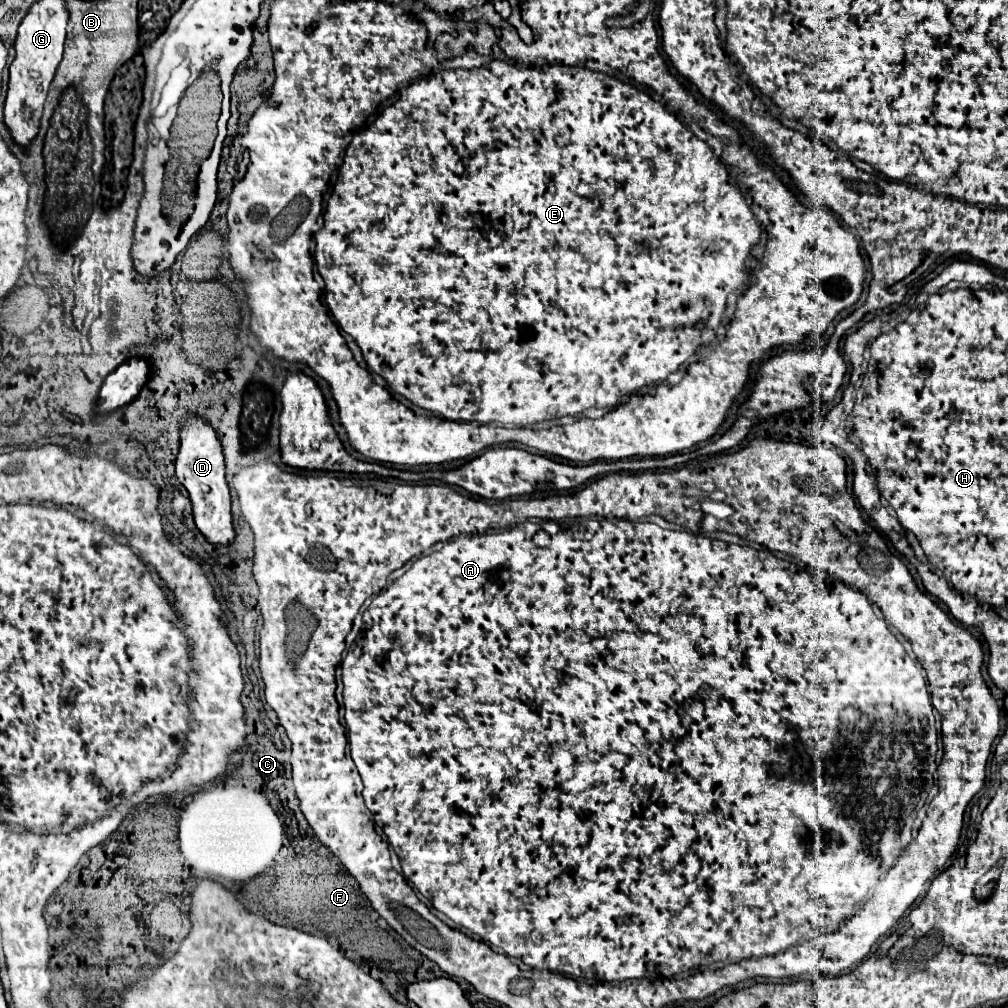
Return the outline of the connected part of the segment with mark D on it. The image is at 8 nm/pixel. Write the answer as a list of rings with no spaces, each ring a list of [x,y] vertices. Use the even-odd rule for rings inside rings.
[[[188,416],[180,420],[180,452],[176,460],[176,476],[184,484],[192,500],[192,516],[198,530],[214,546],[230,546],[236,538],[230,512],[230,490],[224,476],[224,456],[216,432],[200,418]]]

